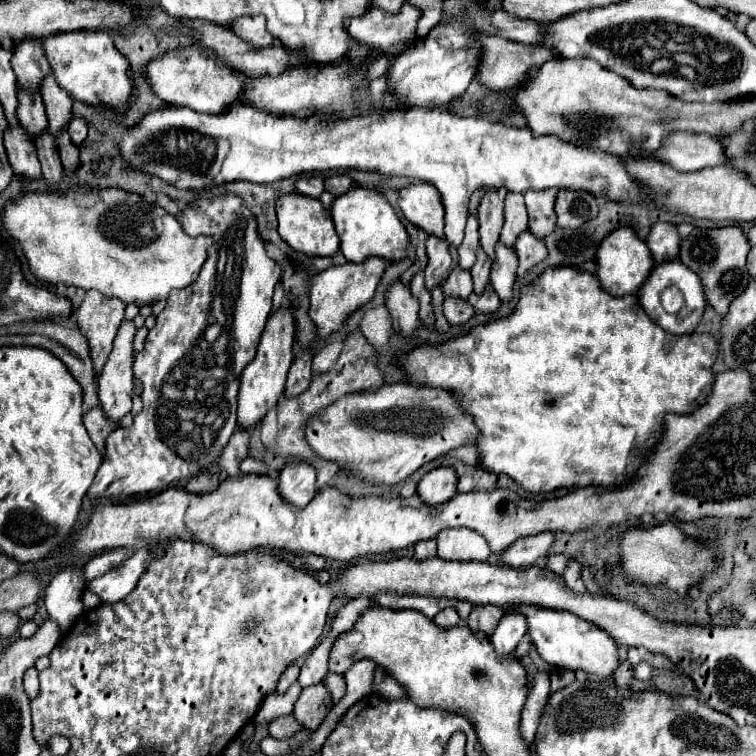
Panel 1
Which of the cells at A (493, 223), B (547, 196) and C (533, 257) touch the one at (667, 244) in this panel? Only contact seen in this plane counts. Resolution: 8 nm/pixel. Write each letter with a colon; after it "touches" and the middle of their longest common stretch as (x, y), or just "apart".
A: apart
B: apart
C: apart

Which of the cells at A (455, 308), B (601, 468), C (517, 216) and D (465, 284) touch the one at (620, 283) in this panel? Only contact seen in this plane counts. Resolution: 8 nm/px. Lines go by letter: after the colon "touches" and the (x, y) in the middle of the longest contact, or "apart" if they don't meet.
A: apart
B: touches (609, 292)
C: apart
D: apart

